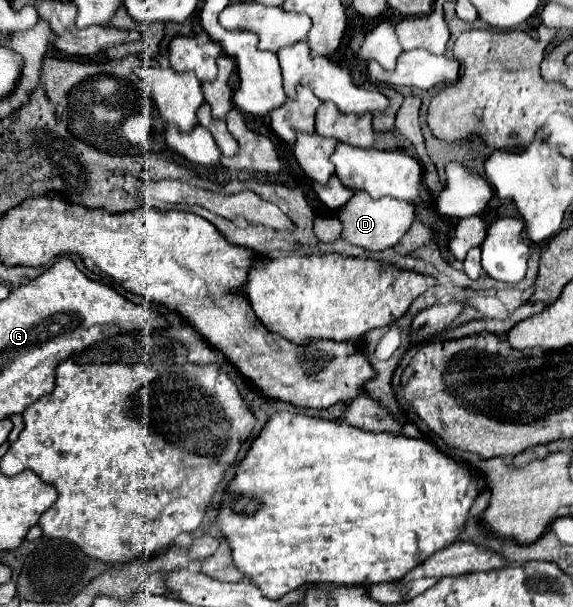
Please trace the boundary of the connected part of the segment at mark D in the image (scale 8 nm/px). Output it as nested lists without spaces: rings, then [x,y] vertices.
[[[359,191],[339,211],[339,219],[345,225],[343,239],[347,239],[351,245],[363,247],[367,251],[385,251],[389,247],[395,247],[399,243],[399,239],[409,231],[409,227],[415,219],[415,205],[407,203],[407,201],[397,201],[391,197],[383,197],[383,199],[375,201],[367,193]]]

